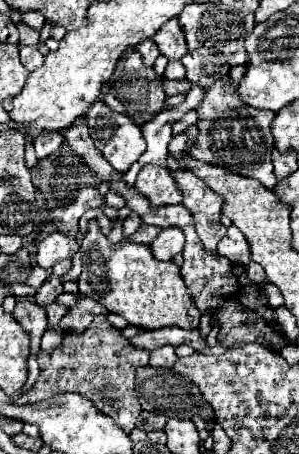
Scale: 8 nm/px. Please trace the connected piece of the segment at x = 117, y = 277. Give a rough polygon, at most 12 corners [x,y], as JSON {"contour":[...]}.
{"contour":[[90,222],[78,288],[142,330],[202,314],[174,262]]}

